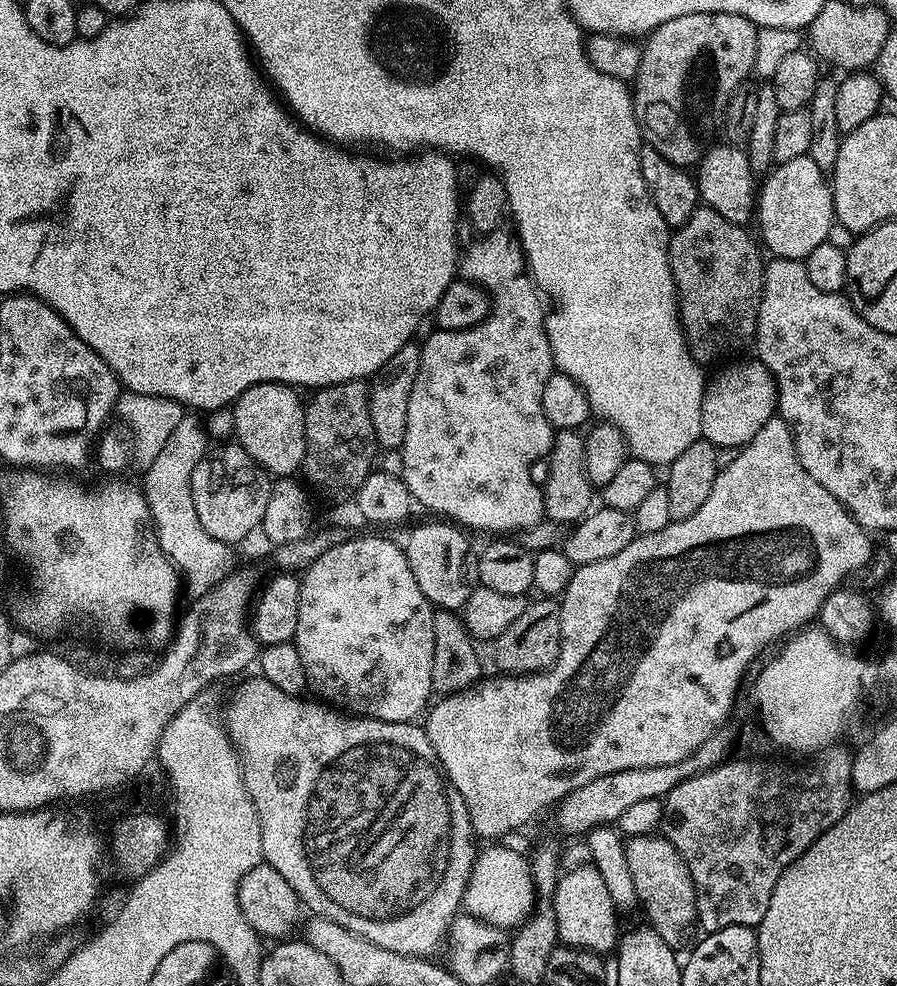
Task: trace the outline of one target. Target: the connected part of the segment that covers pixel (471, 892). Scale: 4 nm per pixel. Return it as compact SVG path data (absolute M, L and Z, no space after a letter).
M492 842L481 847L470 870L470 878L464 891L463 911L469 916L485 920L505 930L515 929L523 924L534 907L532 868L512 848L503 848L503 843Z

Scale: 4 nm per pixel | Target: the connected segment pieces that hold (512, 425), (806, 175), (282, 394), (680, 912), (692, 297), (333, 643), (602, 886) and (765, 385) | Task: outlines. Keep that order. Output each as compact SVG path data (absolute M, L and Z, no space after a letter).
M497 230L476 238L476 241L468 248L468 253L461 255L458 260L458 268L463 279L471 280L487 290L492 297L492 311L478 326L458 330L457 332L441 332L432 330L428 341L423 341L420 350L420 369L418 378L414 378L414 390L410 390L410 406L406 406L406 434L404 443L399 449L400 468L404 485L412 495L413 501L432 512L437 512L437 517L447 518L465 529L473 528L476 532L496 532L492 534L523 534L527 528L533 528L535 524L545 519L544 494L541 485L531 478L531 467L538 461L543 461L552 451L554 429L552 423L542 414L542 386L546 386L546 378L550 378L554 371L552 355L550 354L550 342L544 329L546 319L545 305L536 301L533 295L534 286L528 285L528 269L525 263L525 251L520 247L520 241L511 231Z
M806 155L776 164L763 180L758 188L754 213L755 223L760 223L759 239L769 253L772 251L773 257L803 261L814 246L822 246L831 237L828 235L832 232L832 224L834 228L836 211L829 177L814 158Z
M255 384L243 392L236 403L231 405L232 430L235 443L239 444L254 462L263 466L264 471L276 478L292 478L304 467L306 454L306 430L304 429L305 405L300 404L301 393L287 384Z
M655 835L636 836L625 843L626 866L630 866L630 879L634 882L636 899L642 908L644 904L647 923L658 934L662 934L662 938L666 938L670 947L679 949L692 924L694 928L697 923L696 887L682 854L678 854L678 850L674 850L674 846L663 835Z
M697 206L694 214L671 233L668 241L684 341L701 366L727 361L731 352L753 343L766 256L757 237L753 233L752 237L748 230L734 222L726 222L722 214L710 207Z
M356 536L345 538L341 544L336 544L326 554L322 554L307 568L303 569L300 581L300 597L298 598L298 626L294 643L302 658L302 670L306 670L306 682L313 697L323 703L348 714L368 716L372 720L382 722L398 722L406 724L417 719L416 715L423 713L433 699L432 671L434 670L434 605L428 601L426 594L418 587L418 581L410 570L410 562L406 558L403 547L384 536Z
M591 863L583 864L578 866L578 870L570 870L561 875L552 895L552 905L561 945L597 954L608 954L615 949L618 943L618 909L610 898L610 890L606 890L606 882L602 882L602 874L598 874L598 870L592 867Z
M758 358L751 359L725 365L726 368L705 385L700 433L717 449L743 447L777 413L777 384L773 375Z

